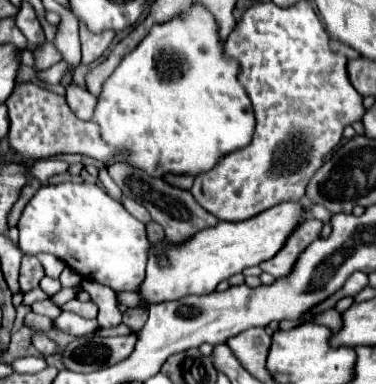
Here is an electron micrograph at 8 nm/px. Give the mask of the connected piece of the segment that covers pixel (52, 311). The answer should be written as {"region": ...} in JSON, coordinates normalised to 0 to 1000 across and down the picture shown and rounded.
{"region":[[[114,779],[114,784],[93,784],[88,794],[82,794],[82,810],[88,815],[109,815],[109,820],[125,820],[125,826],[136,826],[136,831],[152,831],[157,826],[157,815],[162,815],[162,805],[136,784],[136,779]]]}

